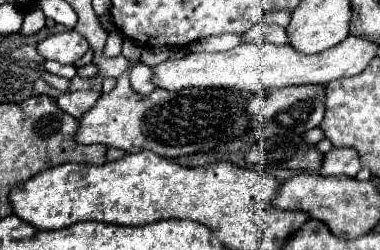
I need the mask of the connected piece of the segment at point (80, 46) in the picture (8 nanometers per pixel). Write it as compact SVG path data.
M76 31L50 35L48 39L44 39L36 45L38 53L44 59L58 61L62 65L74 65L88 51L88 47L90 47L88 41L82 35L78 35Z

